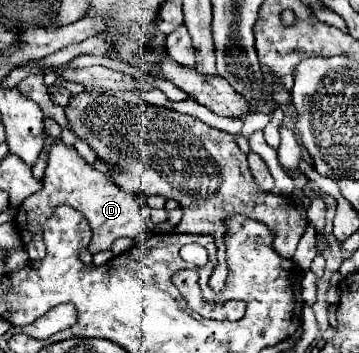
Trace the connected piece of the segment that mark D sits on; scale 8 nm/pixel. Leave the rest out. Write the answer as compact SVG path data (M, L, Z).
M47 132L45 136L45 150L47 150L47 168L43 176L43 188L35 194L23 200L23 204L17 210L17 232L23 240L23 246L29 254L29 260L41 260L45 256L45 242L41 226L45 220L53 214L53 210L61 204L69 204L77 208L87 220L93 230L93 240L89 242L89 252L101 252L109 250L113 240L125 236L125 238L137 238L145 232L149 232L143 216L139 214L139 204L133 194L123 192L119 186L115 186L103 172L89 166L73 146L65 146L61 140L55 140Z

